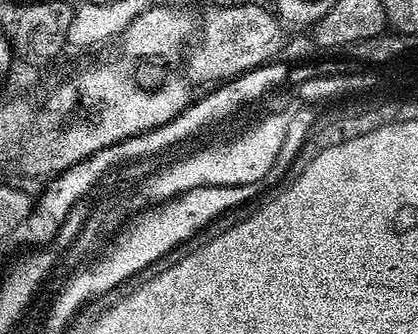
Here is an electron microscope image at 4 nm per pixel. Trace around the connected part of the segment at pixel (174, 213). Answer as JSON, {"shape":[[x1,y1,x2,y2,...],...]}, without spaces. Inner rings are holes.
{"shape":[[307,103,299,111,294,111,291,114,275,164,265,173,261,181,235,186,201,186,193,188,193,190,187,190,187,192,180,193,180,195,154,206,153,215,149,215,145,210,142,210,139,213,141,225,135,225,129,221,121,229,121,232,125,235,125,241,121,241,121,245,110,244,108,249,100,254,104,257,105,263,97,265,97,271,87,273,82,269,76,270,76,274,64,283,53,302,48,304,50,311,55,311,59,305,80,306,81,297,88,298,88,300,94,298,99,294,99,291,105,291,107,287,115,285,117,281,121,281,123,277,127,277,135,269,139,269,145,263,149,263,151,259,155,259,157,255,165,253,165,249,169,249,169,247,177,249,179,239,186,239,190,242,195,234,223,213,255,198,264,189,279,184,300,153,303,145,305,147,308,142,311,130,314,129,317,121,314,109,316,108,312,104]]}

